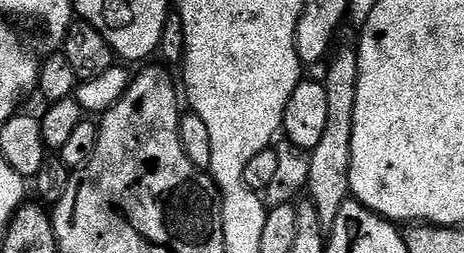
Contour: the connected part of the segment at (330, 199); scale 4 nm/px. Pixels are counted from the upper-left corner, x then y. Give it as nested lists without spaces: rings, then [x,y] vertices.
[[[356,47],[339,48],[328,57],[329,69],[326,70],[325,76],[323,75],[323,83],[327,90],[327,126],[323,130],[323,138],[319,141],[319,146],[315,146],[309,152],[311,172],[307,185],[307,200],[315,206],[319,222],[324,226],[335,222],[335,214],[339,214],[339,206],[343,206],[343,202],[351,196],[349,167],[355,94],[359,86],[359,58]]]

